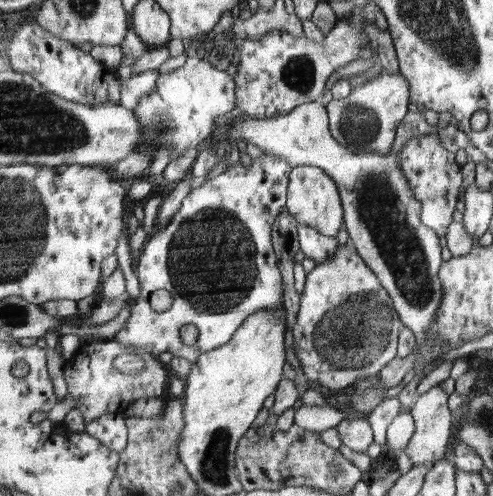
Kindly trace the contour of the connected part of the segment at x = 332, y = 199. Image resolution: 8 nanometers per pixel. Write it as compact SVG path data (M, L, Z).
M300 166L292 170L288 188L289 212L300 224L317 227L324 235L337 236L344 222L344 205L337 183L318 166Z

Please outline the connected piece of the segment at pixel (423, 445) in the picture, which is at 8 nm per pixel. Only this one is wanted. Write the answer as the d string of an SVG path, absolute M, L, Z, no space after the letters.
M434 385L425 393L415 396L408 414L412 417L414 431L404 448L404 453L411 460L412 467L417 465L433 466L435 461L441 460L445 454L446 446L451 441L453 433L451 426L451 414L447 409L447 394Z

